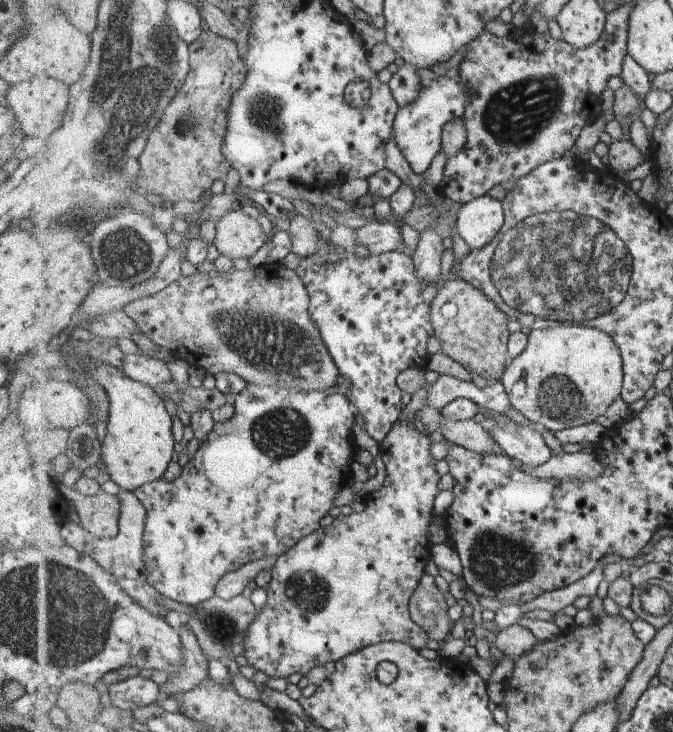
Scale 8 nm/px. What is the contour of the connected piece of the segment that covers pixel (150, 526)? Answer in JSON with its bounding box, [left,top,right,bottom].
[135,385,358,604]

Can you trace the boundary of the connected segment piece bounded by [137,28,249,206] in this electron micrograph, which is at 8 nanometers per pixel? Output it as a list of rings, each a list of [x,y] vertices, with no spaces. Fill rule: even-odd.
[[[207,28],[199,40],[190,45],[190,60],[189,78],[182,85],[173,104],[170,104],[162,122],[157,124],[157,128],[149,136],[149,144],[141,157],[141,178],[137,190],[139,197],[161,195],[171,203],[190,200],[198,206],[204,200],[205,190],[211,188],[215,180],[225,179],[227,172],[231,170],[232,164],[222,151],[229,123],[227,116],[233,96],[243,86],[249,70],[239,54],[237,44],[229,37],[219,37]]]

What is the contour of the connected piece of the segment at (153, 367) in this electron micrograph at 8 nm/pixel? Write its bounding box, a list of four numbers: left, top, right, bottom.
[122,352,173,387]

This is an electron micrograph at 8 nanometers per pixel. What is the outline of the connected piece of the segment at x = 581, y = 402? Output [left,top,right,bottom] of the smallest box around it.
[502,324,624,434]

